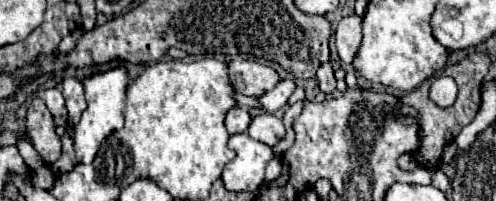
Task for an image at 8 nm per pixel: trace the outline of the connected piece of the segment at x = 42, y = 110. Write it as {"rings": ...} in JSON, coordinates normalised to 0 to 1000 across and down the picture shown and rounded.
{"rings":[[[69,483],[69,502],[56,532],[52,572],[52,662],[60,682],[65,731],[77,751],[89,811],[113,811],[121,791],[125,701],[113,672],[113,622],[93,542],[89,502],[81,483]]]}

